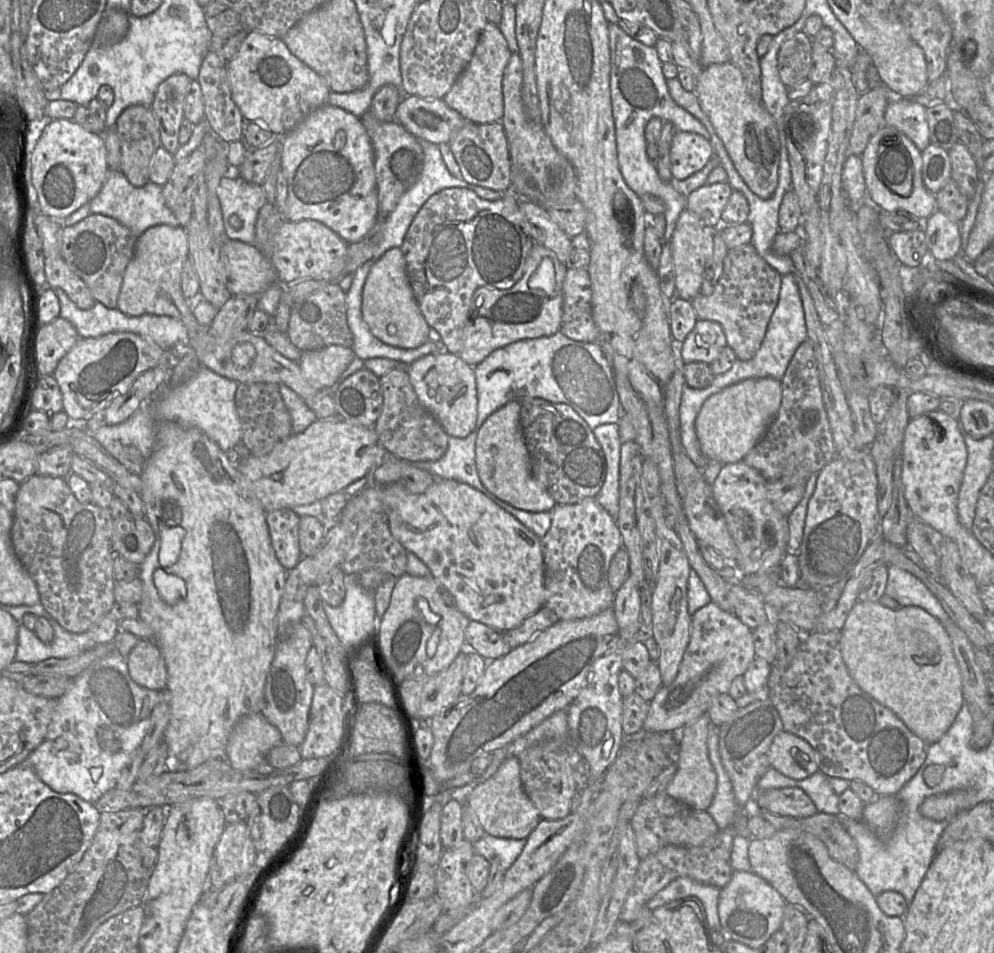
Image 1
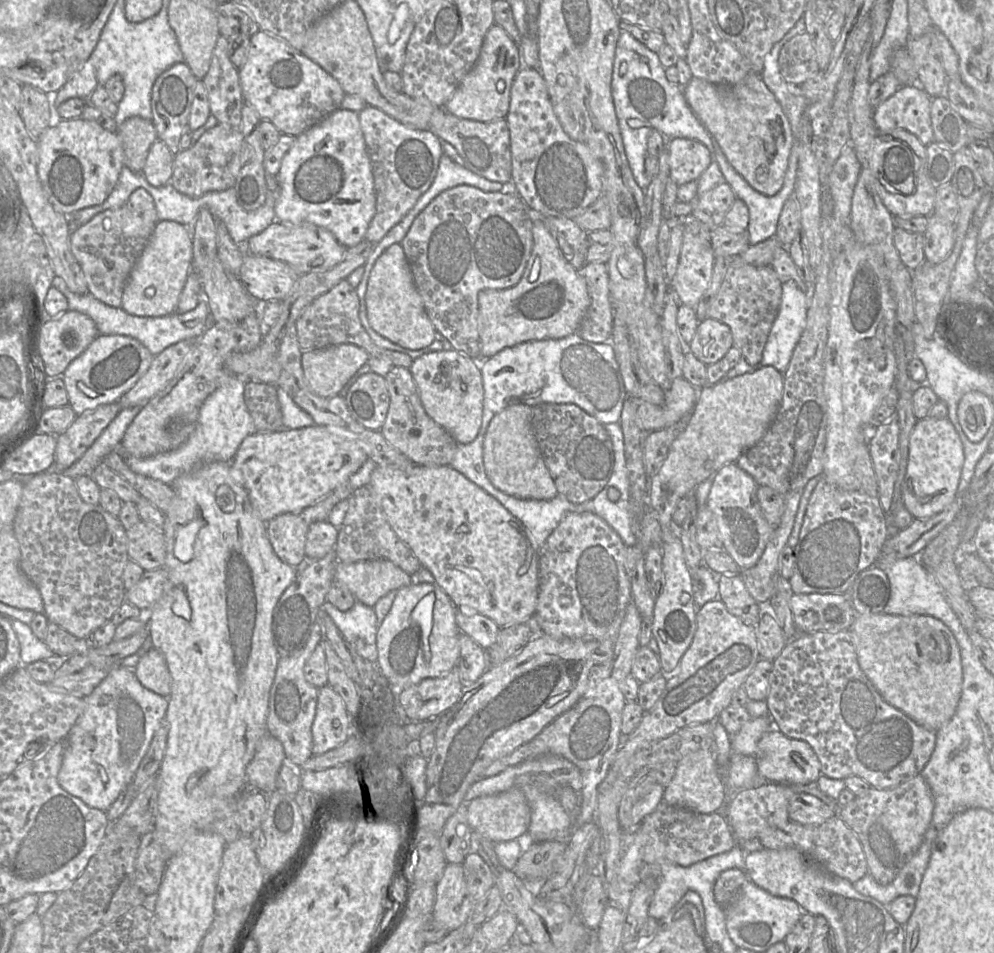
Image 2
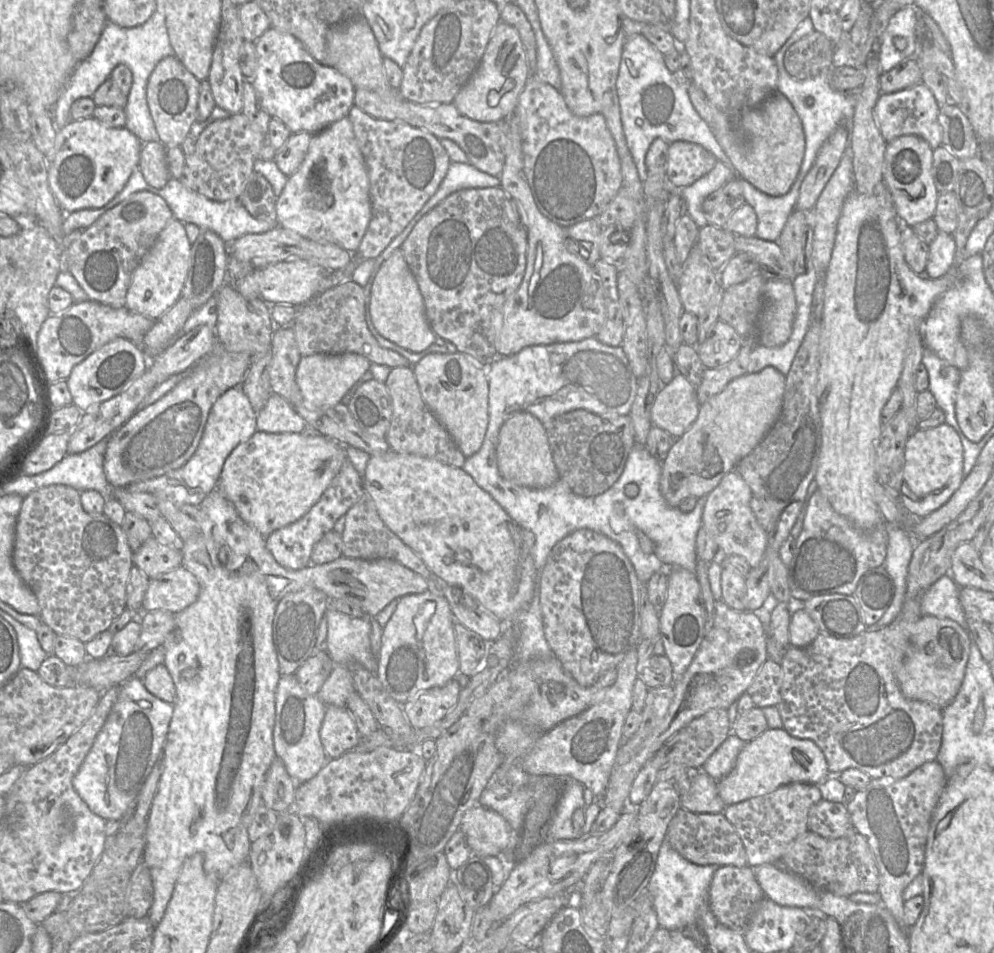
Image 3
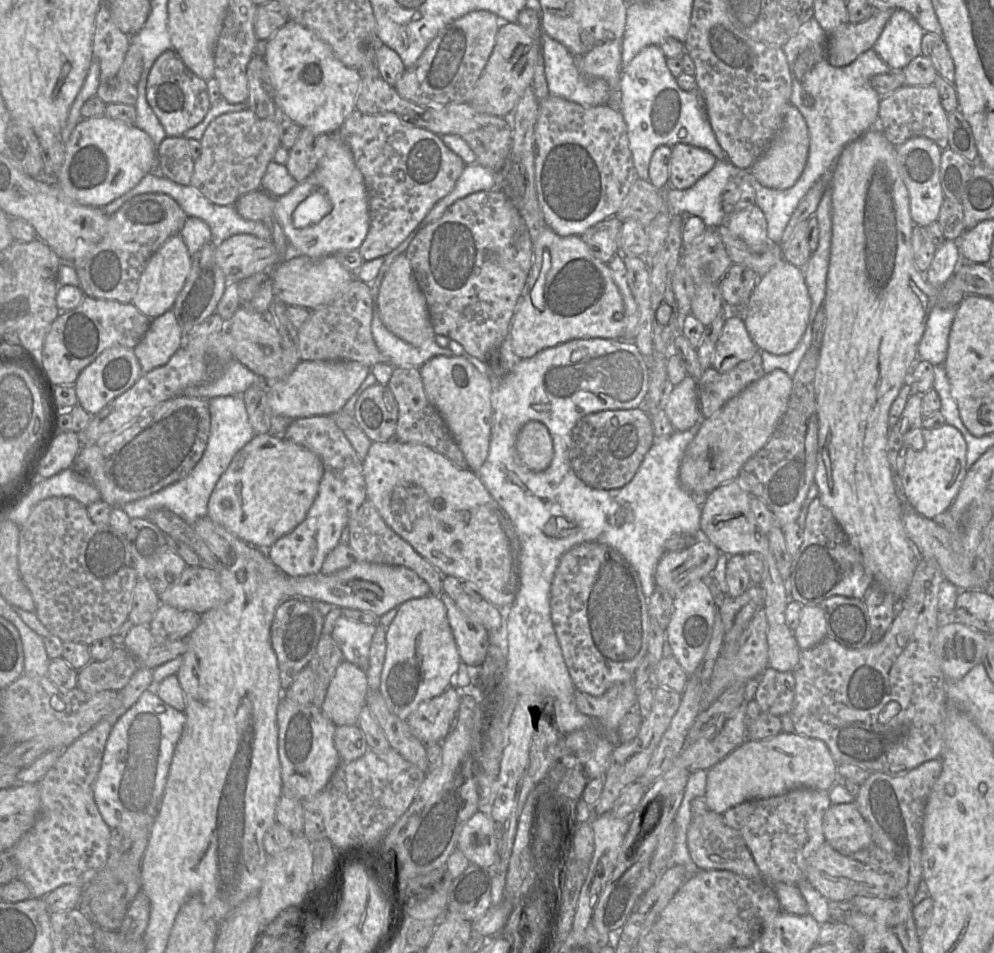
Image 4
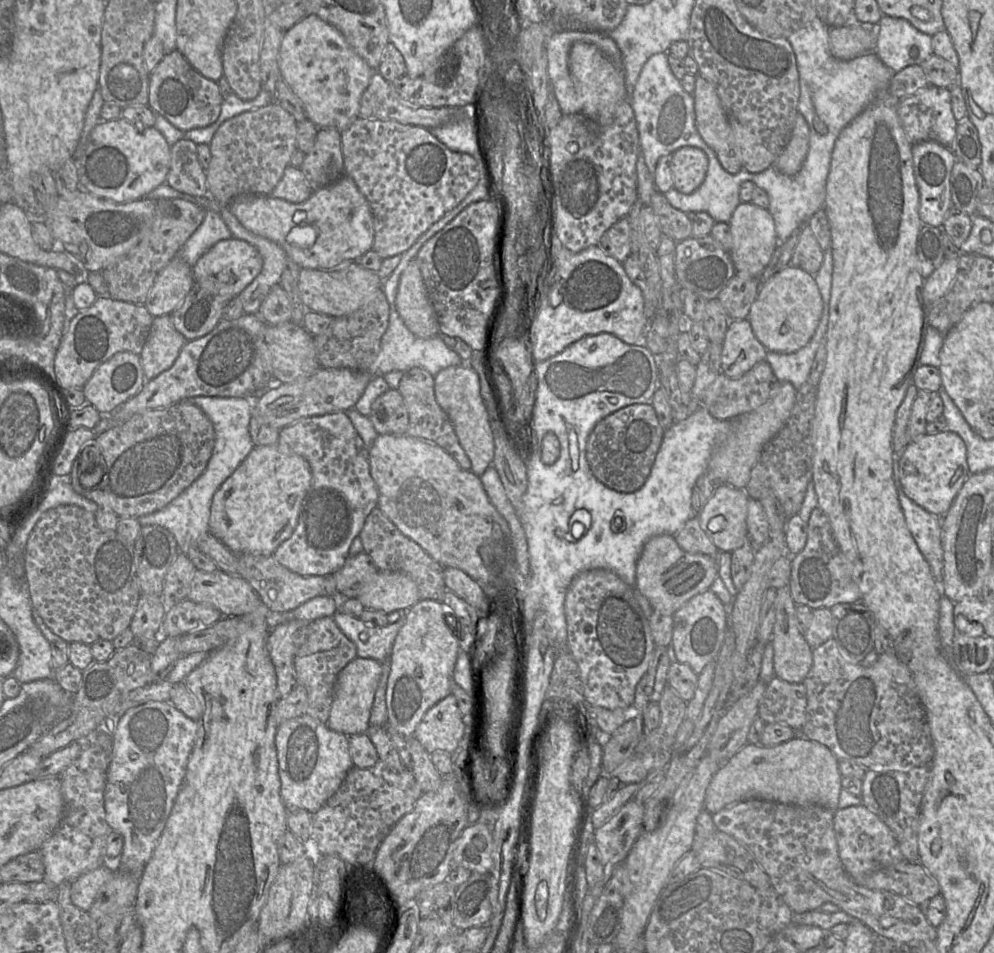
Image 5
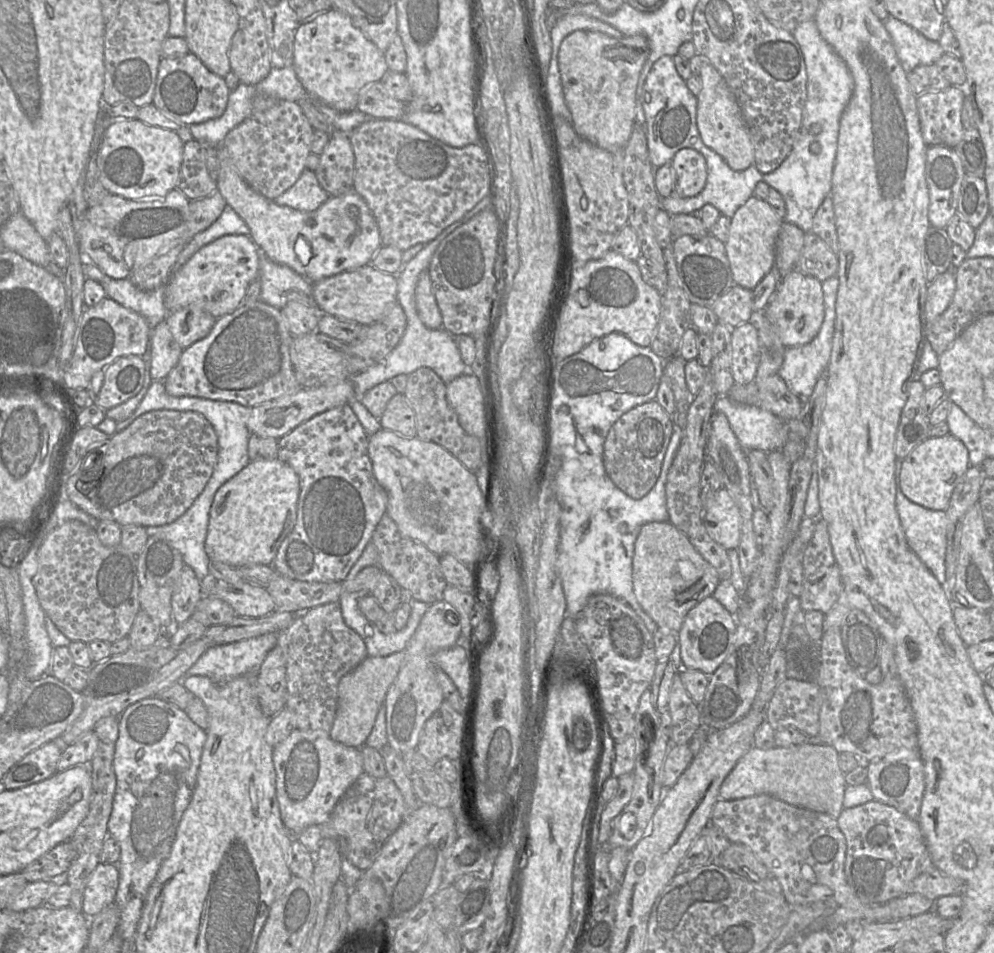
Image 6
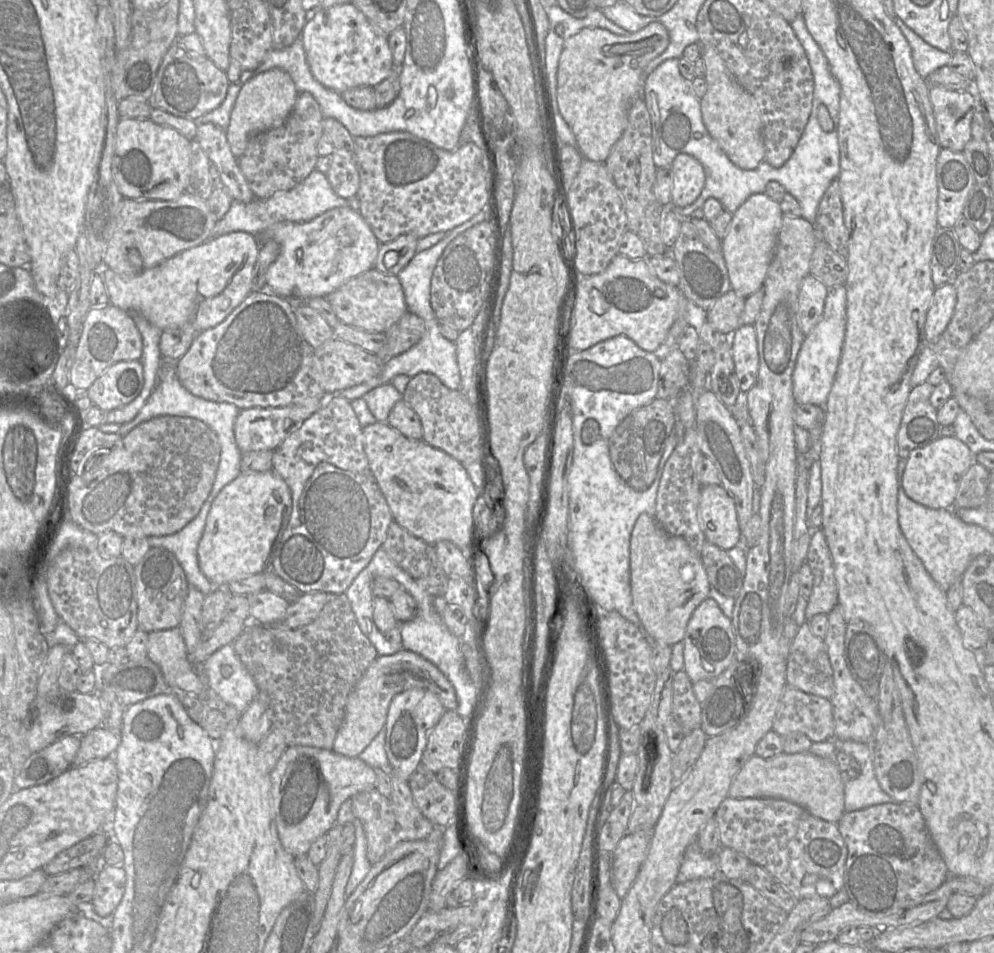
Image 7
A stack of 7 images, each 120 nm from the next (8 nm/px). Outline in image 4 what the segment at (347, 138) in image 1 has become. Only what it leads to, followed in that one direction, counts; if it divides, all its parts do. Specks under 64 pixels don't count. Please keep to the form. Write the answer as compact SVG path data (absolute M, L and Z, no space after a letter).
M338 134L329 135L326 151L316 169L290 192L275 198L259 189L244 194L234 205L246 220L262 222L264 217L274 212L287 237L291 253L311 258L358 250L368 232L367 187L350 149Z

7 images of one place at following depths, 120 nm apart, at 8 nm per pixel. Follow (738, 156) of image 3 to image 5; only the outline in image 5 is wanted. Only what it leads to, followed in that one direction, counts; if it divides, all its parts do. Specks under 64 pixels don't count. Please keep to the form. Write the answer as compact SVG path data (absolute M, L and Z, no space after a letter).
M797 113L791 138L772 166L784 175L796 175L807 157L809 139L809 126L803 115Z

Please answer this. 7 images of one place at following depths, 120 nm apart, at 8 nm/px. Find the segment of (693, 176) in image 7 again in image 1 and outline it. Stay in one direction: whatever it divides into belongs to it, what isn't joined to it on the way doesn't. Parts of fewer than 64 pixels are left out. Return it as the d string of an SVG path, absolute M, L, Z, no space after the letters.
M677 131L670 148L673 179L687 179L702 170L713 155L713 147L706 138L693 132Z

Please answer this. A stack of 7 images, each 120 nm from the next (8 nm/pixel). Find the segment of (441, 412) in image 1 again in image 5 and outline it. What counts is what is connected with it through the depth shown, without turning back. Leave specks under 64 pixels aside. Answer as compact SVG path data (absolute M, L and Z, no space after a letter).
M450 366L434 376L435 398L447 414L459 443L471 462L470 470L480 476L492 464L494 442L488 413L480 396L480 383L477 373L469 366Z

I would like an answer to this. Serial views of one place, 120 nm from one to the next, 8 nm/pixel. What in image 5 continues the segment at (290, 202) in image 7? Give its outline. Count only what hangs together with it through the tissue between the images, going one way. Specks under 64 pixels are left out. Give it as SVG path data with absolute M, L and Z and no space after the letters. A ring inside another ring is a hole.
M288 165L284 170L283 176L270 196L284 199L291 203L302 203L306 201L313 190L309 186L300 167ZM207 210L202 223L184 243L179 255L192 267L215 243L232 237L219 212Z

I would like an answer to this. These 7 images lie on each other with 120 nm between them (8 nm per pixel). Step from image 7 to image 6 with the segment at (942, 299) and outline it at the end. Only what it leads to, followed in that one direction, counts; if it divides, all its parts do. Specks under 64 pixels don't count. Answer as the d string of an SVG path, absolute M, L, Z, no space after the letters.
M950 268L937 276L927 286L925 319L930 322L949 306L956 289L956 268Z

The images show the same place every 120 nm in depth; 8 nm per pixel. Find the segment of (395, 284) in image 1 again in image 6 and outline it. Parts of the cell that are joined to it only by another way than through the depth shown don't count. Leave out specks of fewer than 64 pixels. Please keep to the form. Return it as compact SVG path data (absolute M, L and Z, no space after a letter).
M423 271L419 275L415 288L415 302L418 317L427 328L442 328L442 316L435 300L428 271Z

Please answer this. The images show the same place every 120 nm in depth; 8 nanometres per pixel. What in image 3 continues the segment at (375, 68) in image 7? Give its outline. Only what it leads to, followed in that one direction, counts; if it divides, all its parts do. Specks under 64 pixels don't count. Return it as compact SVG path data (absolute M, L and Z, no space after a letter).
M276 28L266 30L255 42L257 68L251 83L263 109L281 121L292 134L316 134L348 116L356 88L349 78L315 60L293 35Z

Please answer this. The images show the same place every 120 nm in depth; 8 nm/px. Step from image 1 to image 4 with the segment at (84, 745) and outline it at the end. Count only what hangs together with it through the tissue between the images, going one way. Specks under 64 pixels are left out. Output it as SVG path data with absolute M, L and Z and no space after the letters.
M178 656L155 667L152 670L153 679L149 688L117 720L108 736L100 771L93 784L93 795L99 813L106 825L110 829L120 830L123 838L134 829L150 830L161 805L171 761L176 745L182 735L186 717L184 712L166 704L156 692L160 682L167 676L176 675L182 663L183 657Z

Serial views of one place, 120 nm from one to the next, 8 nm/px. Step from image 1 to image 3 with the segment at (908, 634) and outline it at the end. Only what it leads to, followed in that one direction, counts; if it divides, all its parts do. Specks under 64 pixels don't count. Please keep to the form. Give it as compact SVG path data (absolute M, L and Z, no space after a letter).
M922 616L914 625L901 667L896 672L902 694L944 710L955 699L964 679L971 636L965 627L950 619Z

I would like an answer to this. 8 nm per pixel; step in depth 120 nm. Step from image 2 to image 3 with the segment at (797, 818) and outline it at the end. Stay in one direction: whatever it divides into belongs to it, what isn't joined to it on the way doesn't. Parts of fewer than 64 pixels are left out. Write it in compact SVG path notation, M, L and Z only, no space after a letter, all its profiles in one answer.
M825 799L810 808L807 826L808 831L826 839L838 839L856 832L846 803L834 803Z

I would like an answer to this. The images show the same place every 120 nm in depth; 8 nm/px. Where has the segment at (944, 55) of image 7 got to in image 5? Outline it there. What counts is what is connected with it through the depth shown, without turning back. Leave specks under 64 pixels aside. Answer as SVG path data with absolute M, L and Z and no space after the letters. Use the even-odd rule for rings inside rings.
M882 15L879 23L873 25L877 25L874 52L894 74L907 66L920 65L933 54L931 36L918 31L903 18ZM913 47L918 49L916 57L910 56L910 49Z

